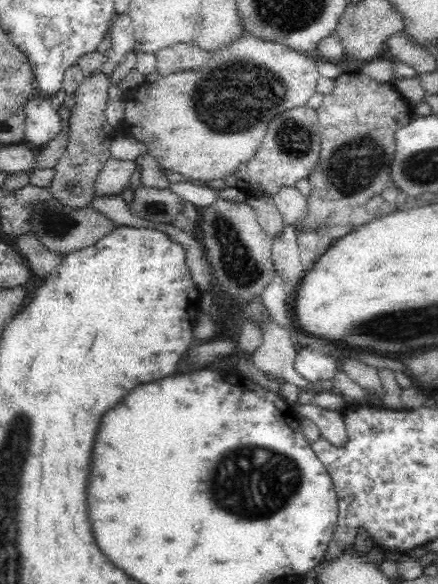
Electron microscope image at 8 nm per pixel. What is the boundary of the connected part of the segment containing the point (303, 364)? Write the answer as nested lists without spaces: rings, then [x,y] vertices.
[[[310,349],[300,350],[300,353],[298,352],[295,357],[293,366],[298,375],[302,376],[306,382],[316,384],[316,387],[317,383],[332,382],[336,373],[340,370],[336,369],[332,359],[318,355]]]

